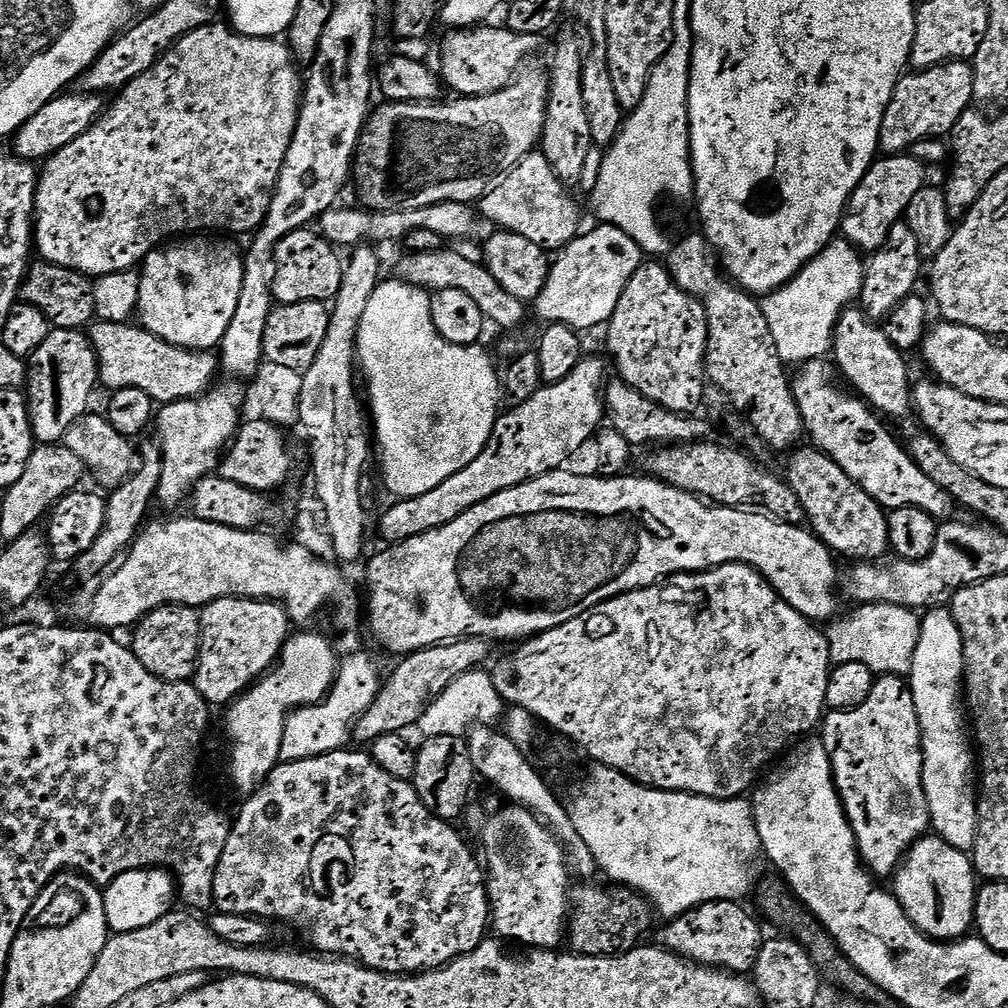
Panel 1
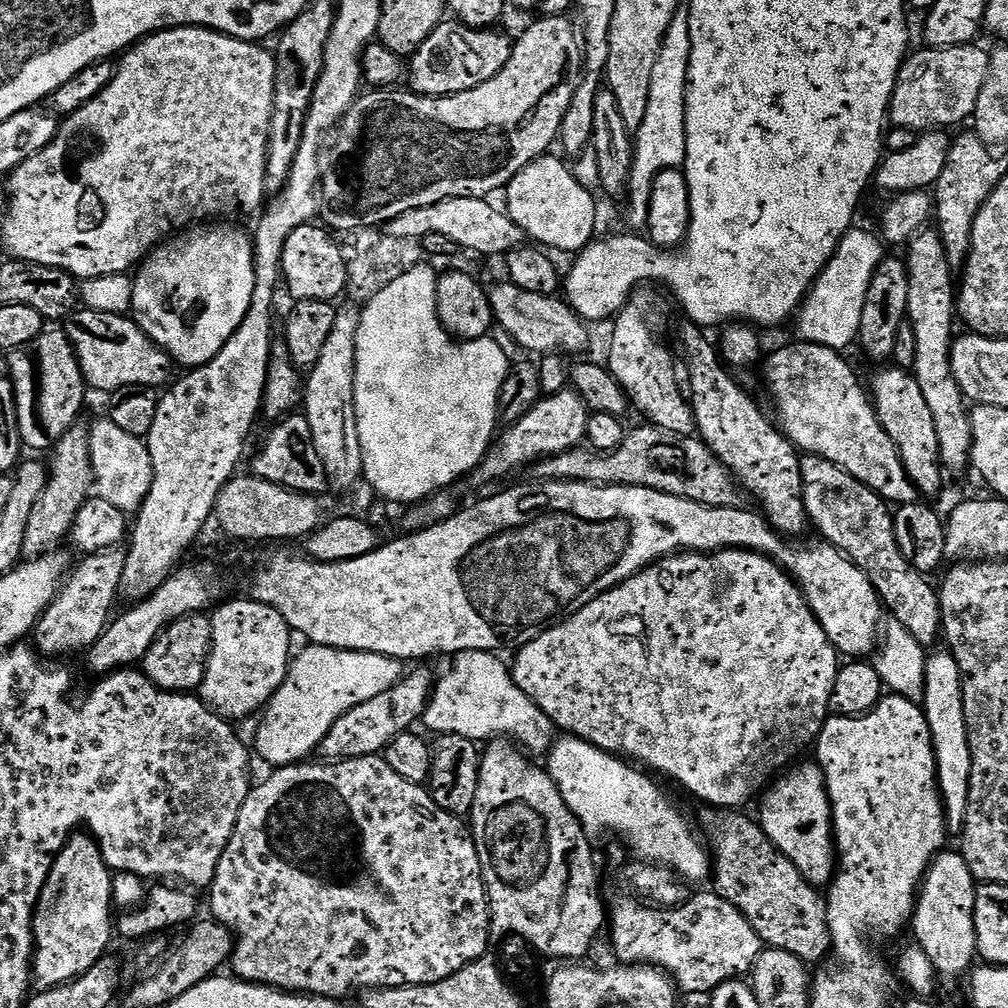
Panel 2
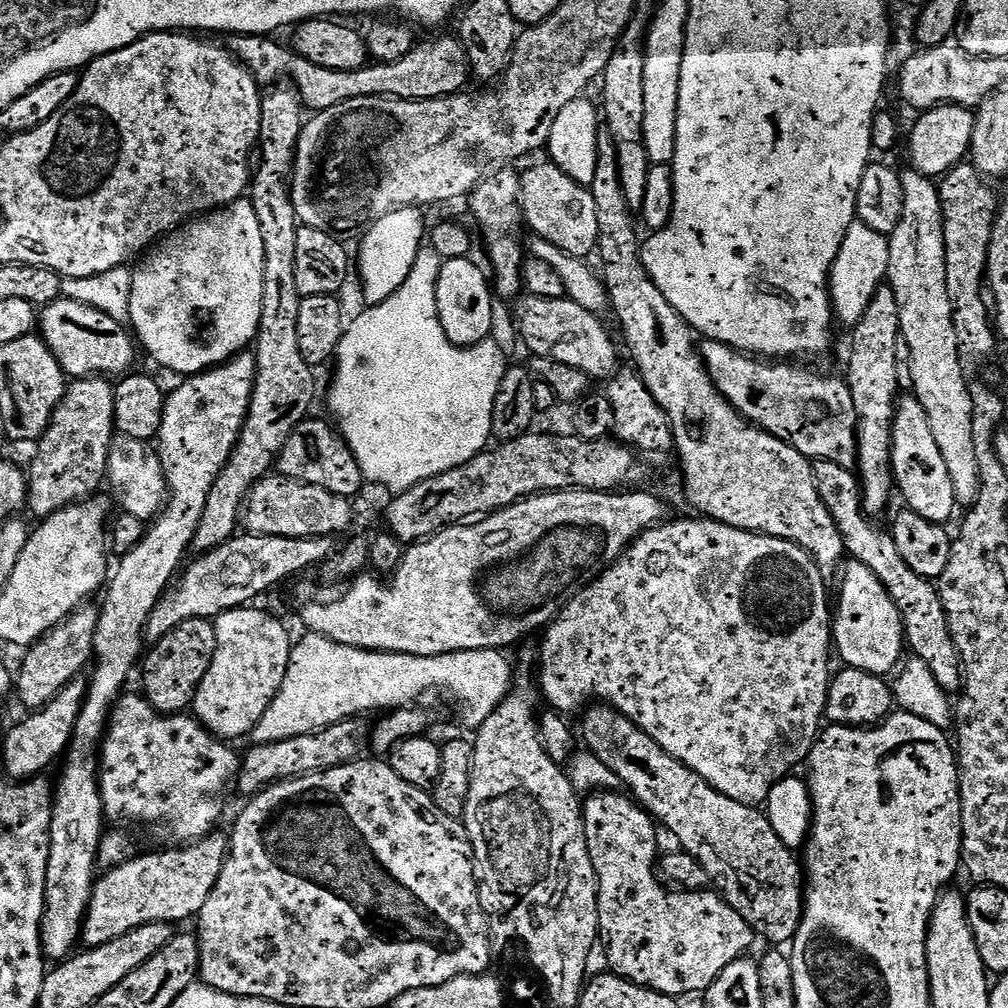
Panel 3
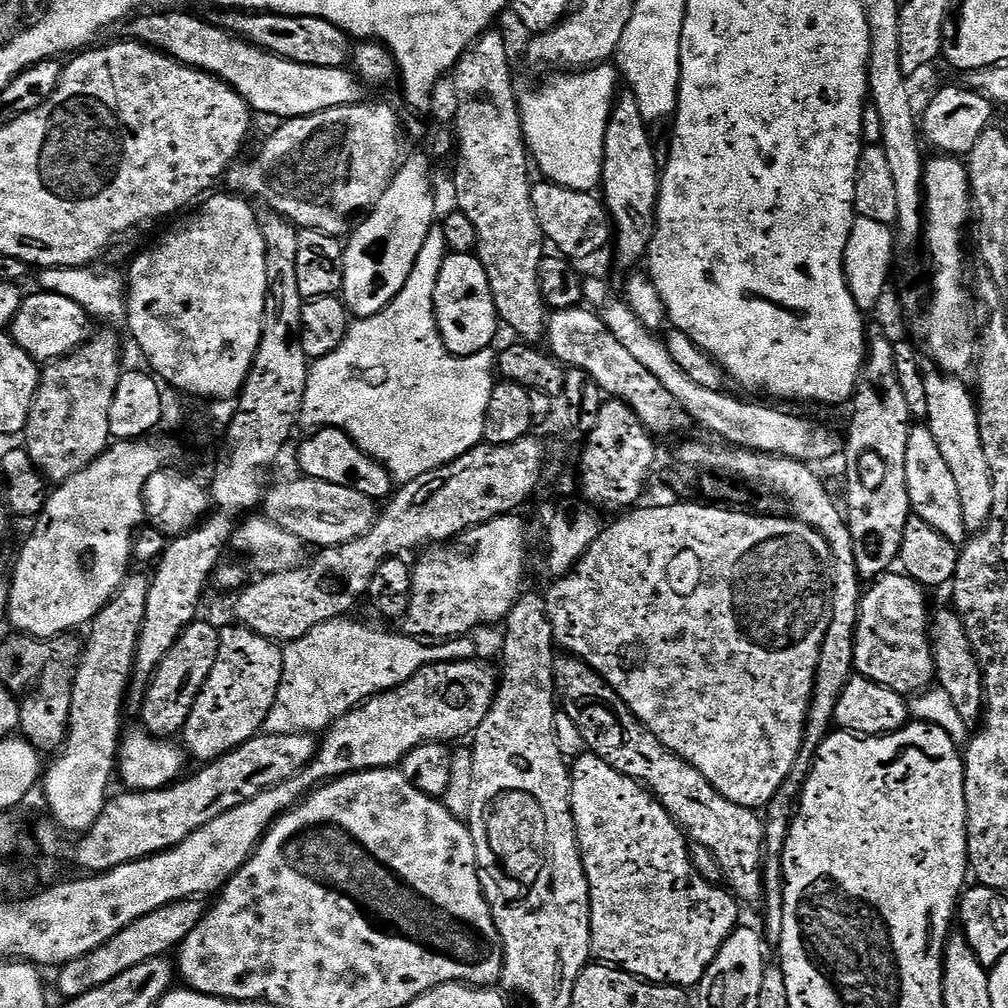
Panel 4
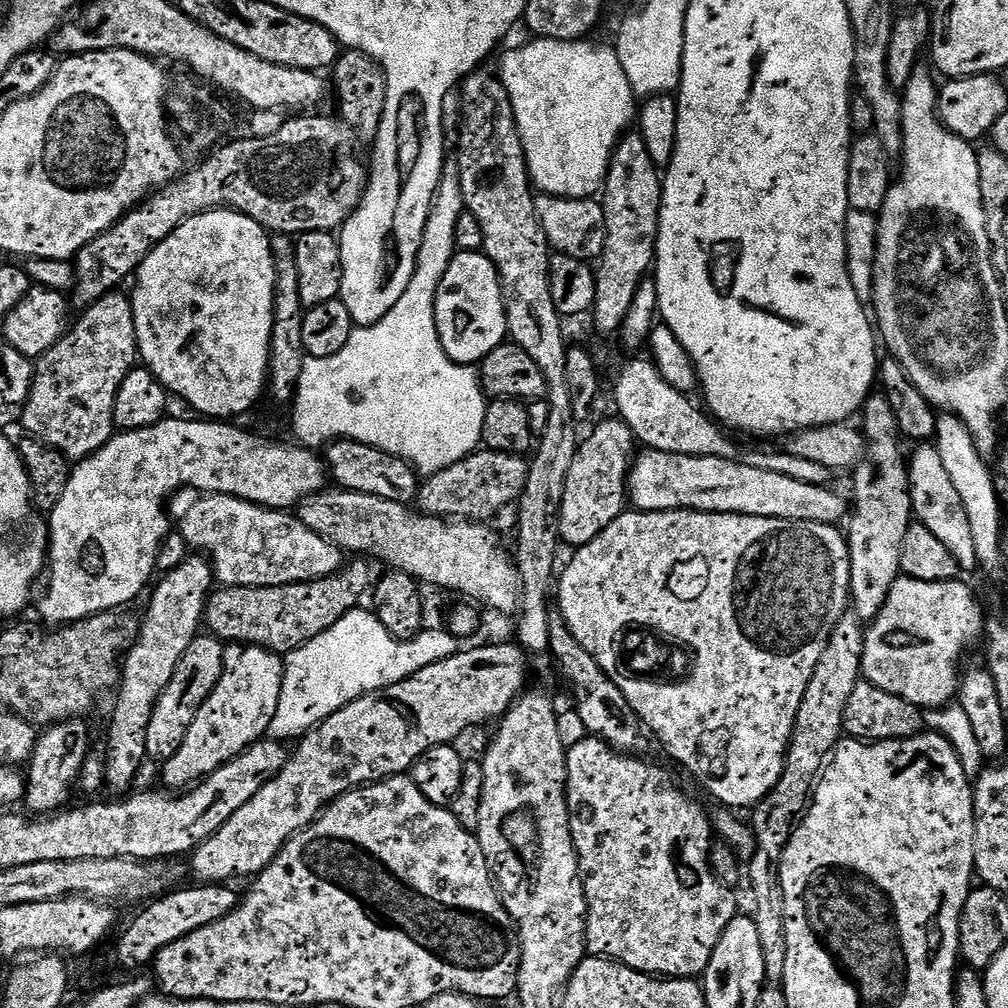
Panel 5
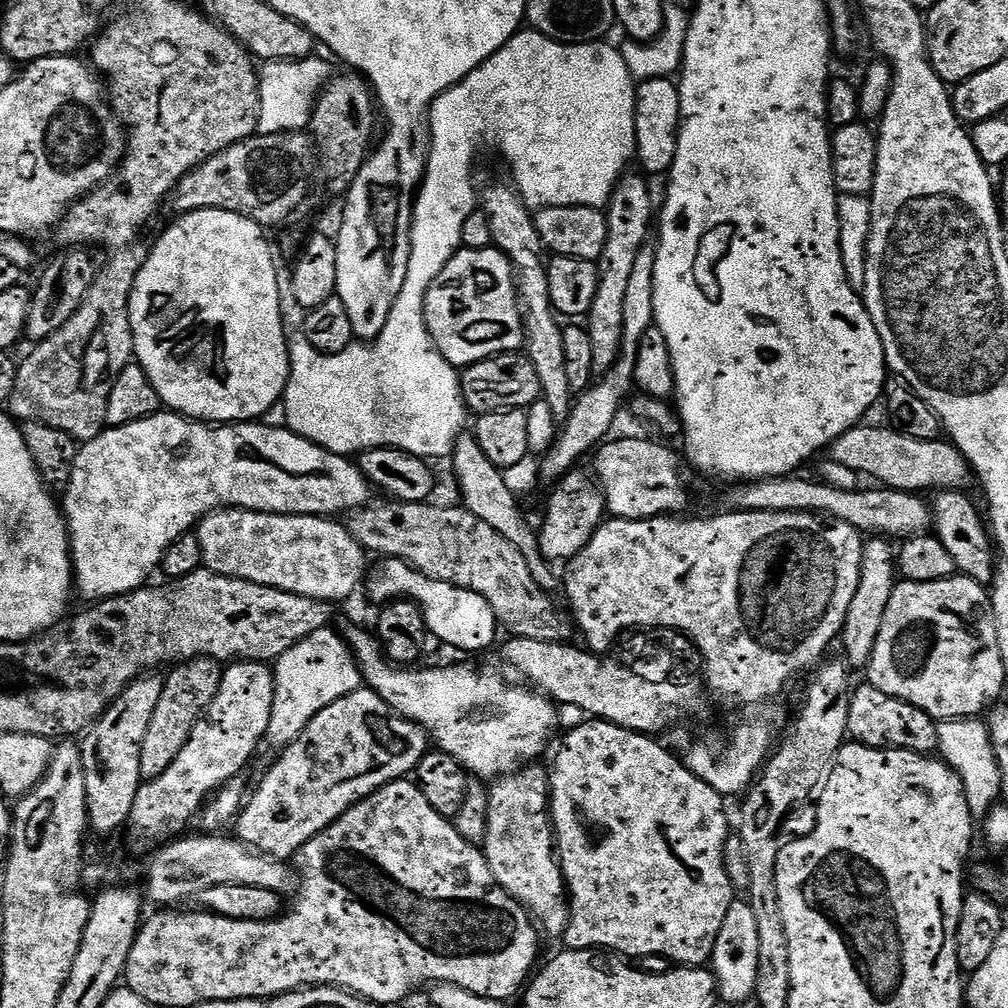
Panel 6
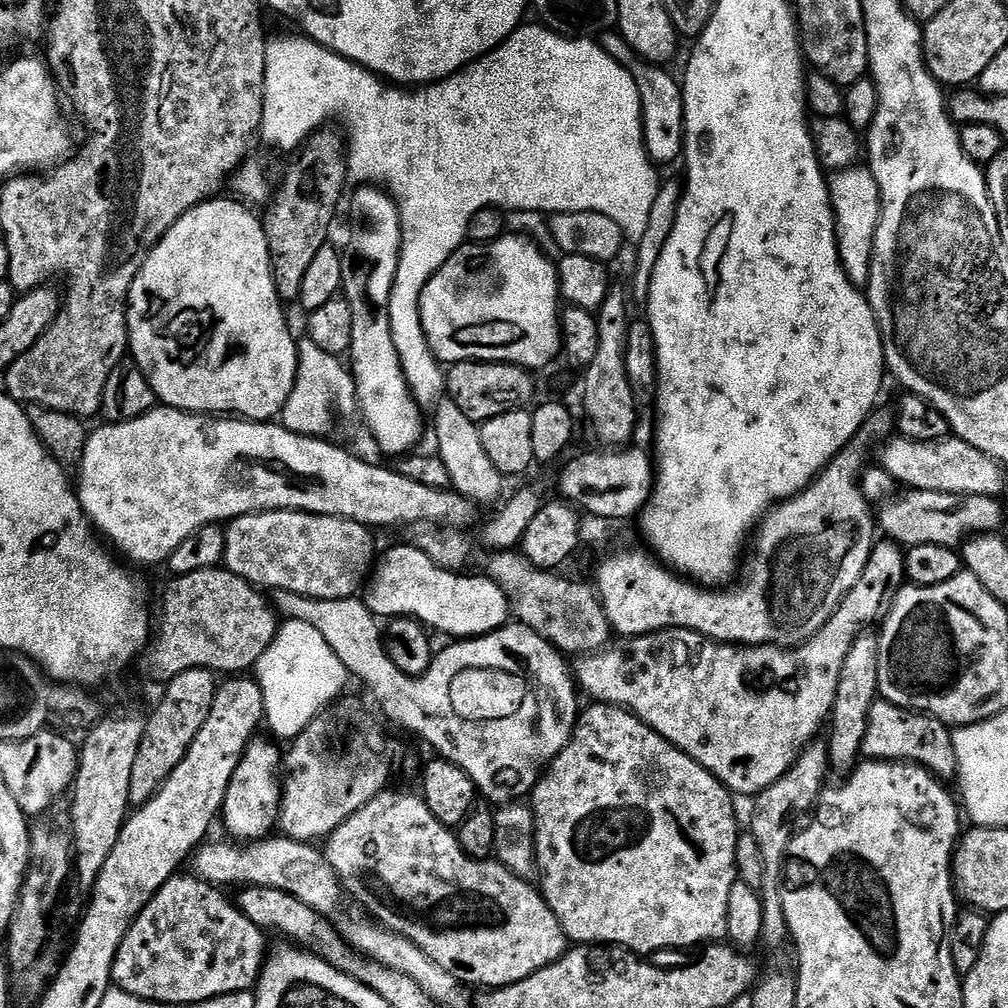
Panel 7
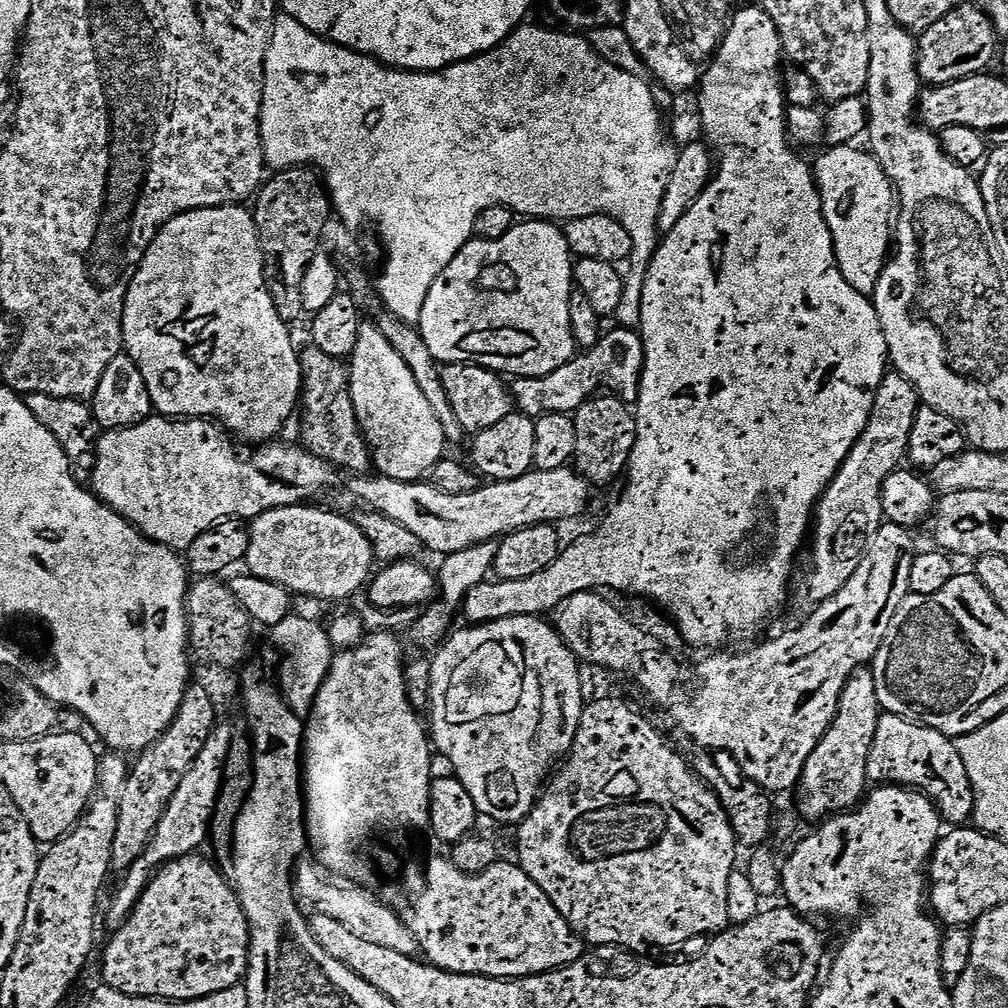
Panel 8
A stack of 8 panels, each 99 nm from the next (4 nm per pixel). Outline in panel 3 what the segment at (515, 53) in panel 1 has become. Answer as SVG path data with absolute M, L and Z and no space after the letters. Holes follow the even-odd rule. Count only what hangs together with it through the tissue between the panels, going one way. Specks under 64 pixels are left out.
M232 34L227 40L228 51L244 65L257 84L272 86L283 81L280 80L283 76L289 76L305 109L313 113L363 96L395 96L397 100L443 100L446 96L457 95L468 76L470 80L468 57L464 55L464 46L455 35L440 36L429 44L417 43L412 52L406 54L406 58L398 58L398 62L393 64L372 62L358 70L326 70L322 66L314 66L314 62L302 59L291 47L283 48L276 38L268 34Z

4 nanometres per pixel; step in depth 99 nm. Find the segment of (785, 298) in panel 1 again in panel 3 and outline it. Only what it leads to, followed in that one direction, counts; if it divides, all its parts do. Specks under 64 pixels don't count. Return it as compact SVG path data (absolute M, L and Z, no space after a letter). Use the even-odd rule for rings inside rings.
M859 222L852 224L850 230L846 230L846 238L838 250L838 258L834 258L830 281L832 311L835 319L845 324L845 329L851 330L858 322L862 322L862 314L866 314L870 298L874 298L881 284L885 283L889 262L888 237Z

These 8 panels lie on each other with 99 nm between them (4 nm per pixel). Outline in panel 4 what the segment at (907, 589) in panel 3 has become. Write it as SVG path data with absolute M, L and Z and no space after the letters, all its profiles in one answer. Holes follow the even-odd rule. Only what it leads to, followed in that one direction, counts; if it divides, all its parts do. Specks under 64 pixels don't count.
M948 606L938 609L937 612L935 609L930 620L930 635L936 654L935 683L942 690L946 690L946 694L950 694L950 702L954 702L954 707L958 709L962 722L970 726L979 725L986 711L984 675L958 613Z

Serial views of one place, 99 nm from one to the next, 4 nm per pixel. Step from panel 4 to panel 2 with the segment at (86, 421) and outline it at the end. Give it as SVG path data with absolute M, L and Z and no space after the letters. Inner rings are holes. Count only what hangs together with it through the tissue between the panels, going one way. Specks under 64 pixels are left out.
M77 426L51 449L50 475L46 482L46 490L42 490L42 498L34 502L34 510L30 513L30 522L26 522L26 538L24 539L24 556L35 558L45 556L50 551L61 547L60 539L67 537L72 531L72 523L78 518L78 510L94 492L92 479L92 462L90 460L90 438L88 428Z

